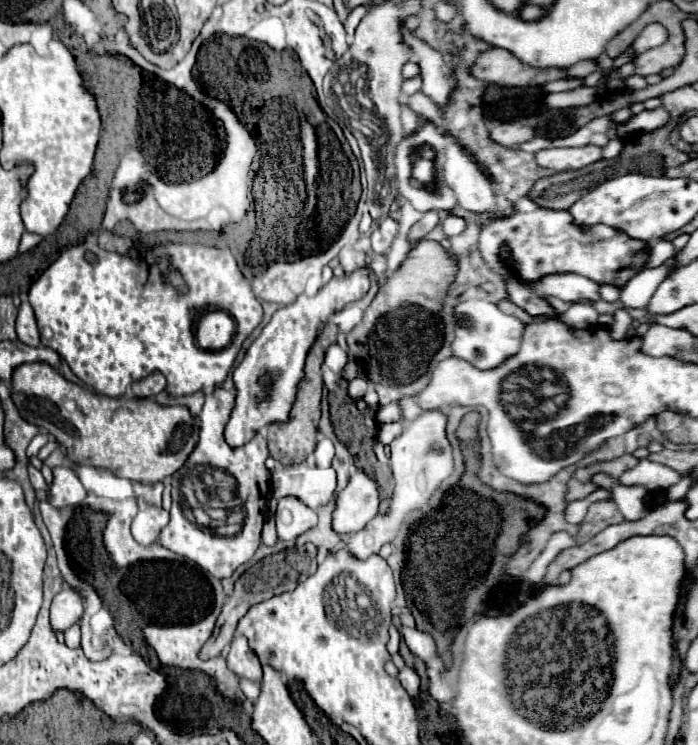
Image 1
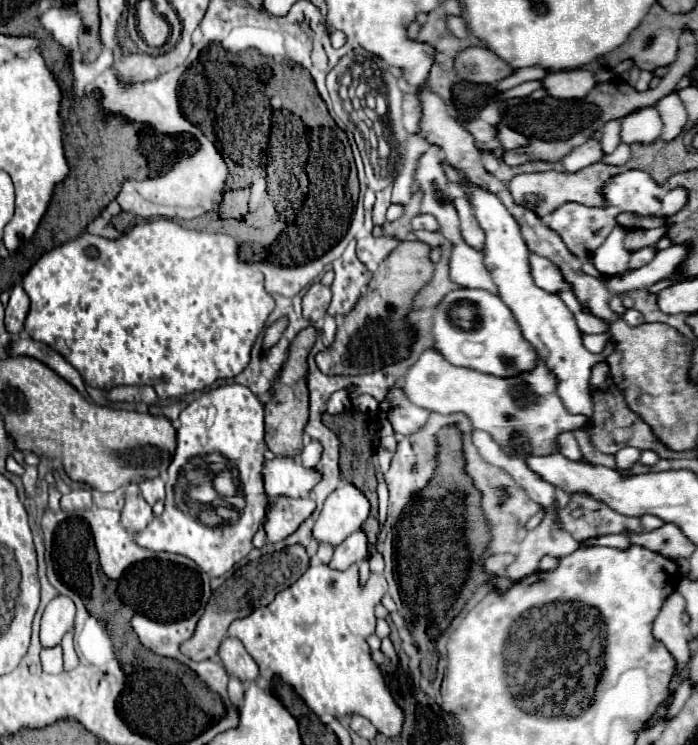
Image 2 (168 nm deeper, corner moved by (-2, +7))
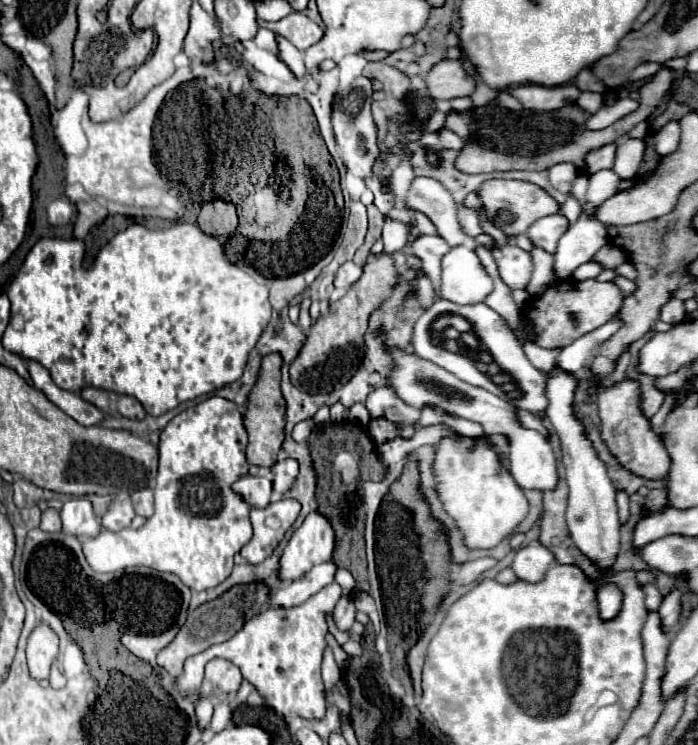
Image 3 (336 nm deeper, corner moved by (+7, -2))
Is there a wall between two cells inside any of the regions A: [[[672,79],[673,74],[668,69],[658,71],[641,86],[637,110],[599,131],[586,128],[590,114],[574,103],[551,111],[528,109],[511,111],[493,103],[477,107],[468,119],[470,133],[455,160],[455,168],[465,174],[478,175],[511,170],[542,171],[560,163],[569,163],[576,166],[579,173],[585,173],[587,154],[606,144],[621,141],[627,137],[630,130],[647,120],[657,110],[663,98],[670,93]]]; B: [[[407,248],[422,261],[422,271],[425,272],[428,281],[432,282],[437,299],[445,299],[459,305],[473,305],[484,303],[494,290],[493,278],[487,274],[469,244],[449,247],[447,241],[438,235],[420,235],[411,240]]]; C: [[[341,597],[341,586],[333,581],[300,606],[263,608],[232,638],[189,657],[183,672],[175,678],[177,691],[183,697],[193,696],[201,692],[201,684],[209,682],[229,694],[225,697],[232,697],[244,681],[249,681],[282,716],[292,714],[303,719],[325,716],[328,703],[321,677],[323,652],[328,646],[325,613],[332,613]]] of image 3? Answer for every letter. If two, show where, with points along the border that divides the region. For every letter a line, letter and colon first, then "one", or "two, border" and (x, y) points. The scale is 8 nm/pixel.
A: one
B: two, border (452, 247), (441, 259), (439, 293), (442, 298)
C: two, border (244, 680), (240, 670), (233, 663), (227, 659), (216, 657), (204, 666), (204, 681)

